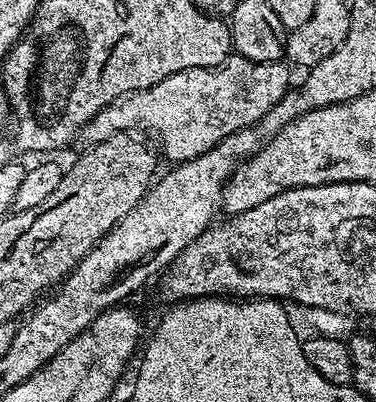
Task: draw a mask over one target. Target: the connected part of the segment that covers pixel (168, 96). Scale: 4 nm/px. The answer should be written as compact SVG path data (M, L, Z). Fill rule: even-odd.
M232 53L220 65L184 69L164 77L148 89L134 91L105 107L96 117L87 121L80 132L83 144L93 145L108 141L108 137L119 133L138 131L149 137L157 146L162 146L161 154L177 165L208 153L220 141L264 117L280 97L290 90L291 68L285 62L261 63Z

